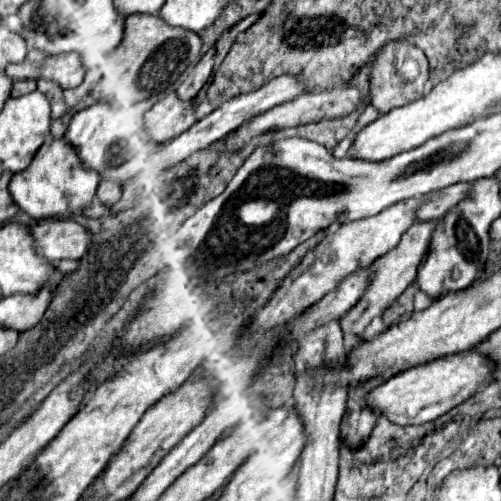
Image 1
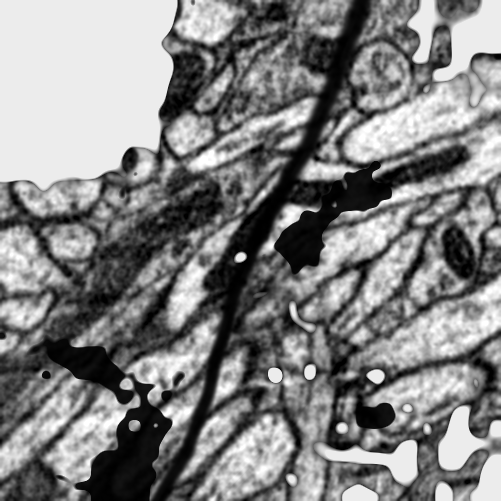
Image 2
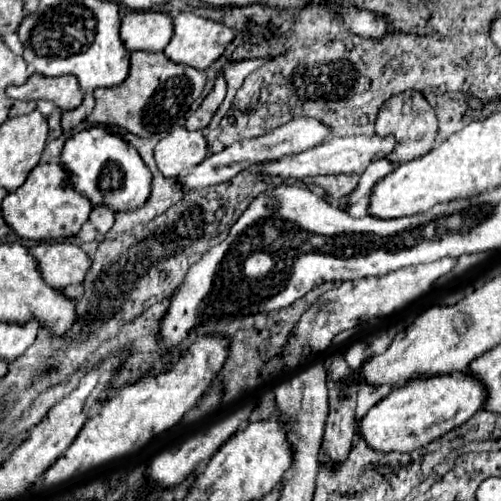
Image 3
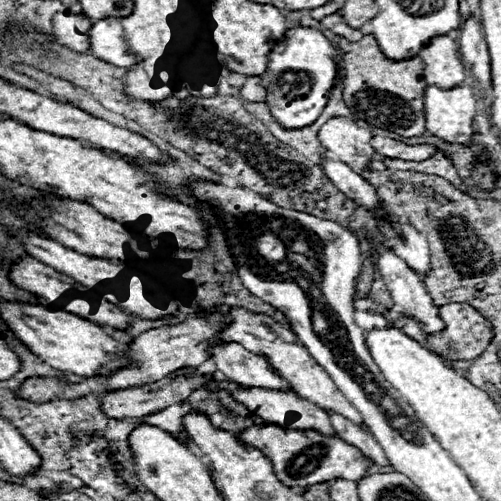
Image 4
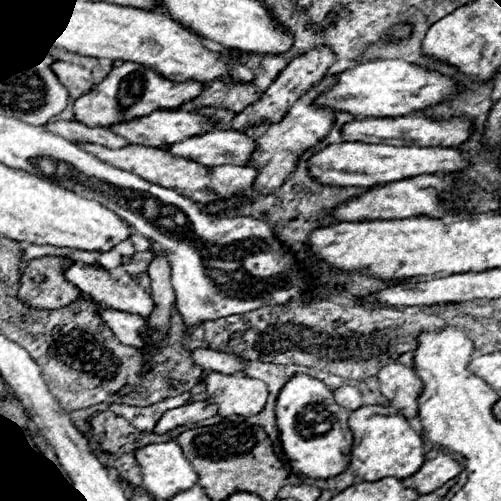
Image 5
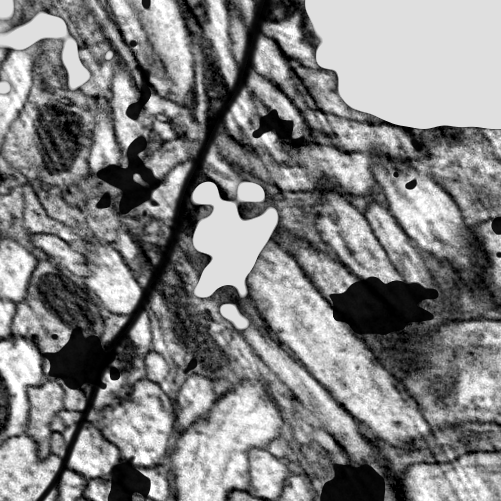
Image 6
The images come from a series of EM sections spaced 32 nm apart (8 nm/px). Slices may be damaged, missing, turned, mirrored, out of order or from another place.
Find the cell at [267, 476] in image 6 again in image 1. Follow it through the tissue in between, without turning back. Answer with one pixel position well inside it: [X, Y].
[22, 313]

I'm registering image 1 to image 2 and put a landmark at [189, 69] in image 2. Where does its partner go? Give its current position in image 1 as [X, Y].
[175, 53]

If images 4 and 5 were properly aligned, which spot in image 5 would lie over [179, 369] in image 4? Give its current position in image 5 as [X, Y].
[284, 115]

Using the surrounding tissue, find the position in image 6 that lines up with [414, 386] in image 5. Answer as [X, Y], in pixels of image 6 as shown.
[202, 414]

